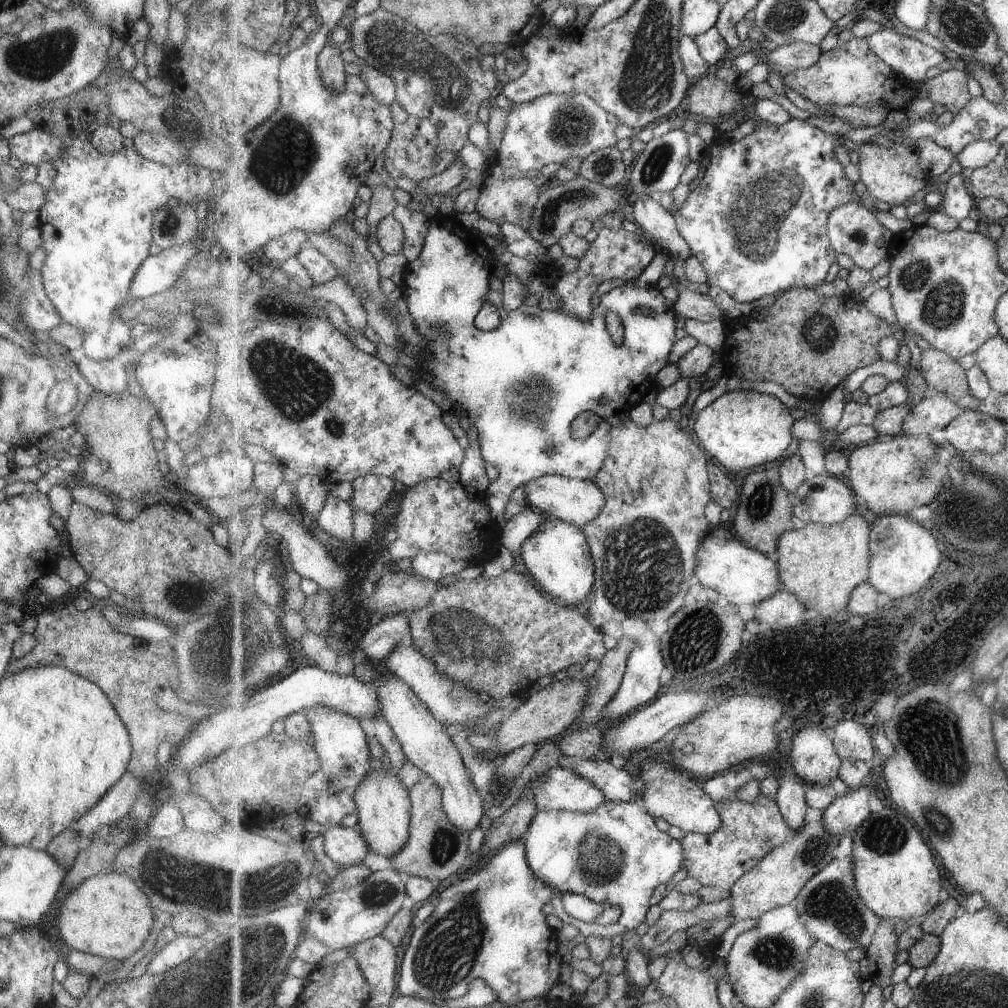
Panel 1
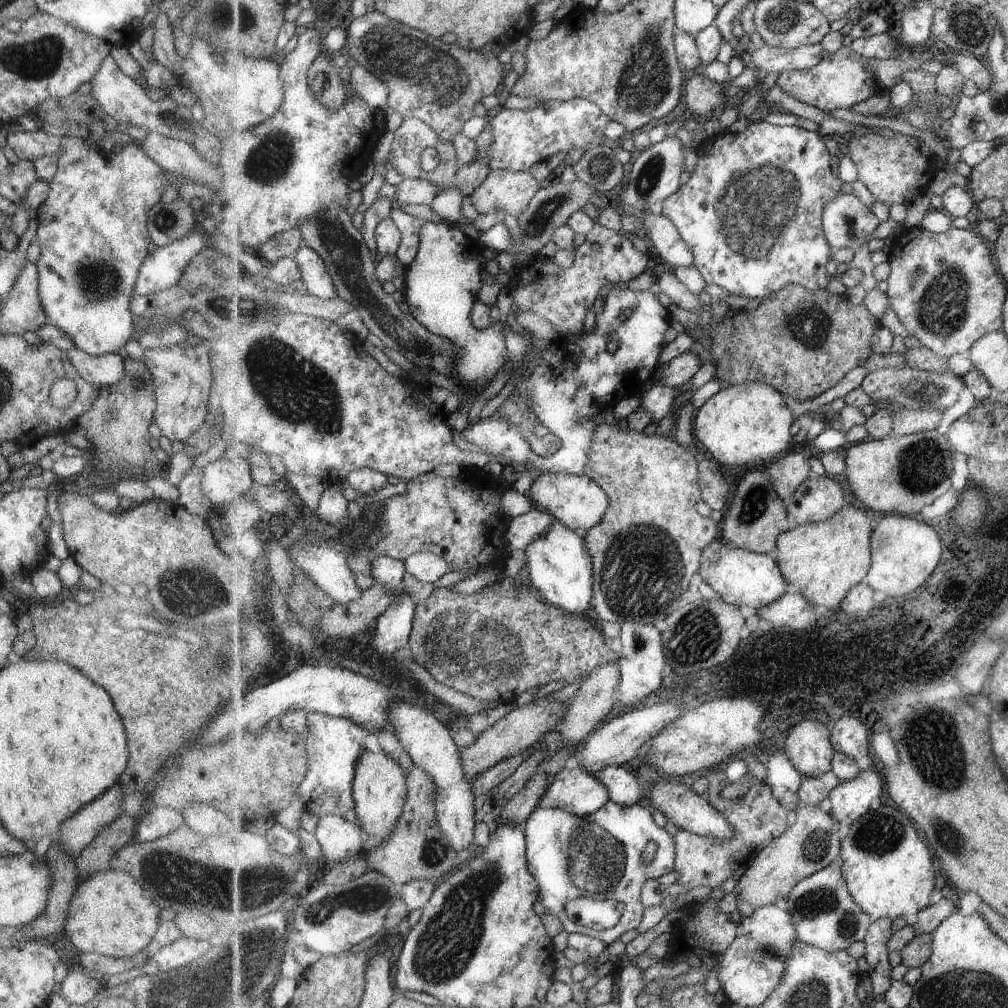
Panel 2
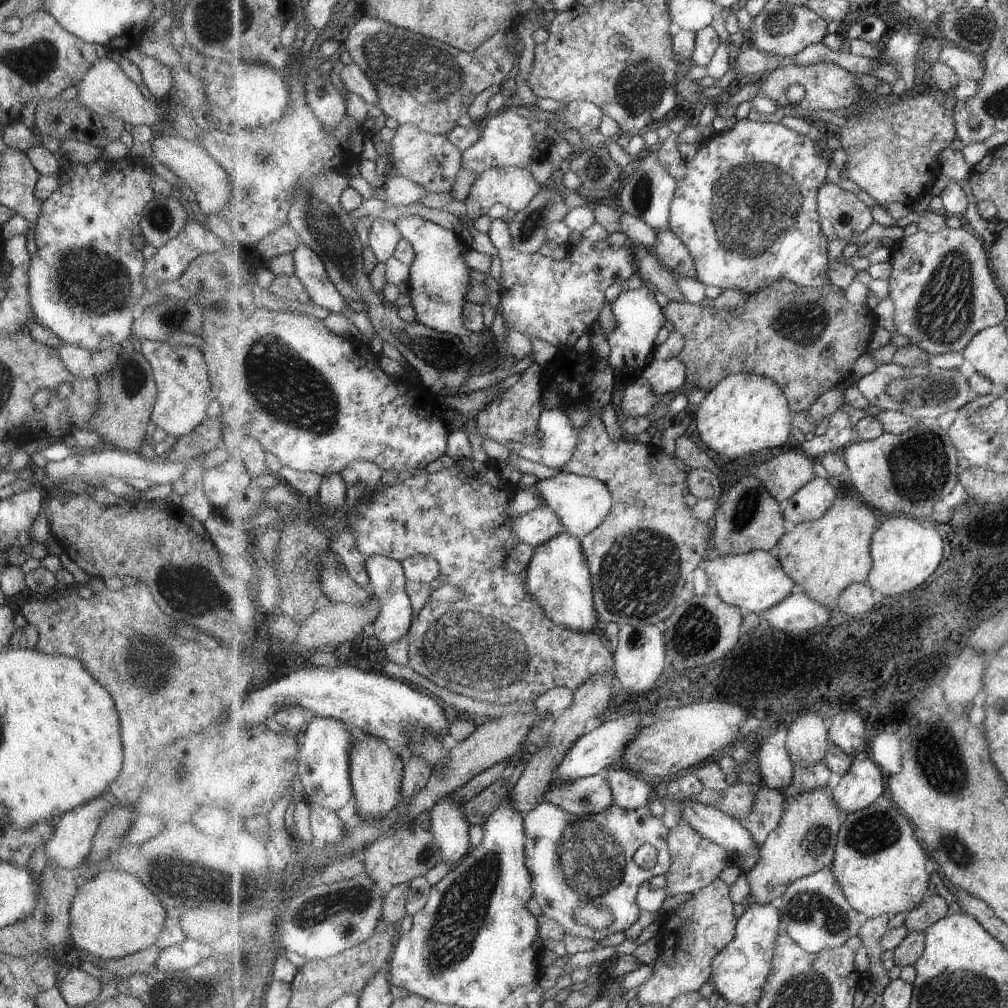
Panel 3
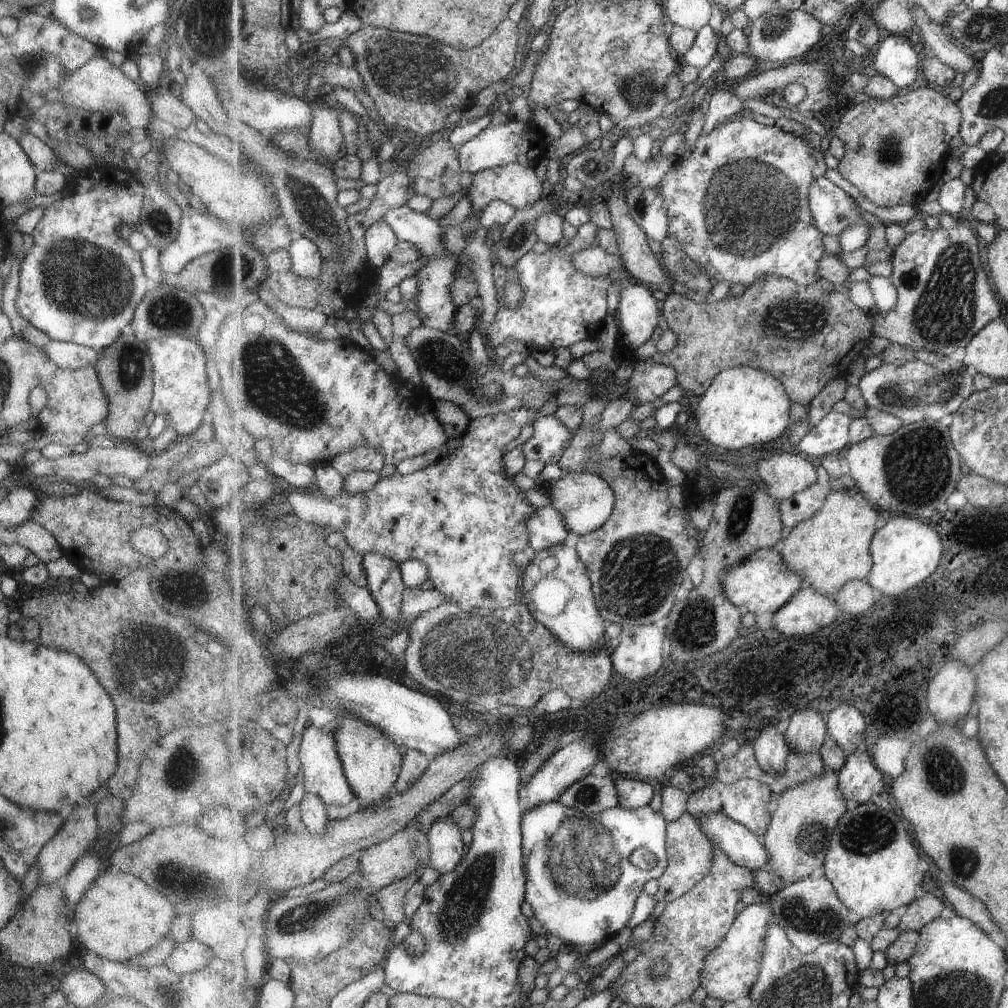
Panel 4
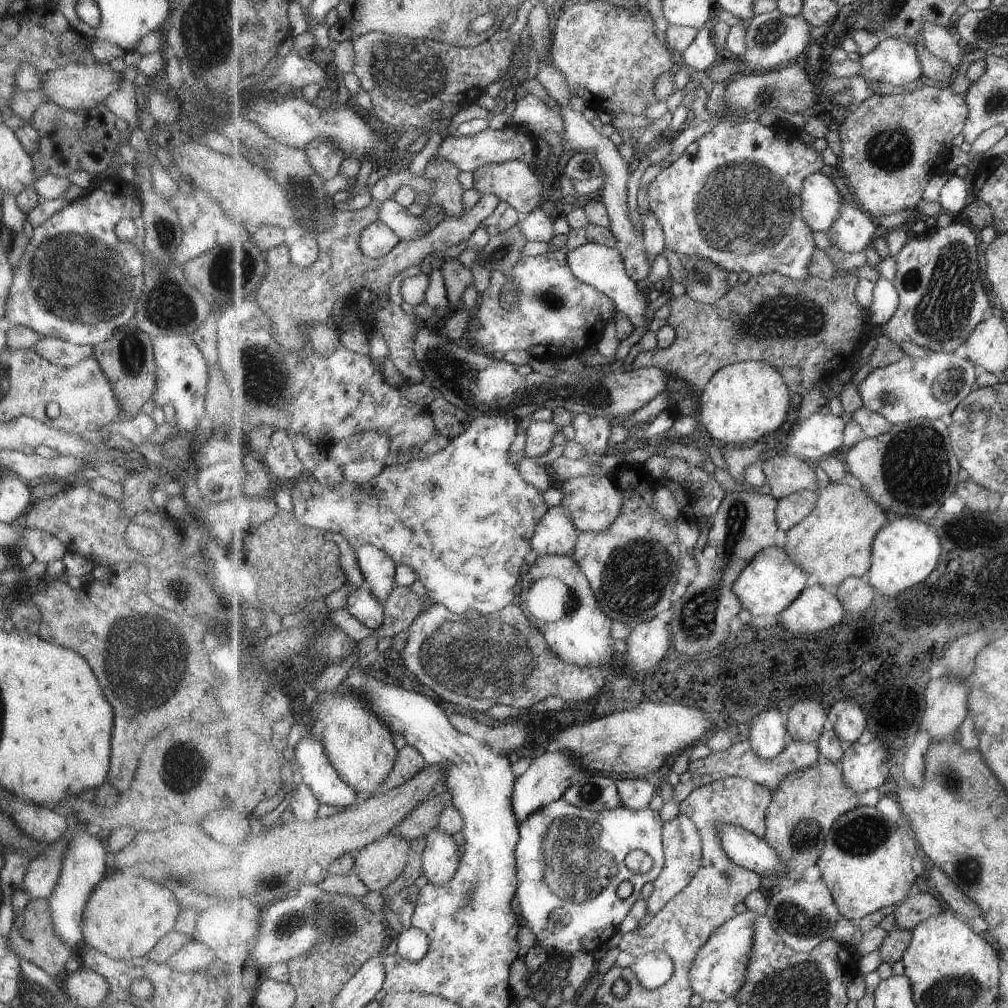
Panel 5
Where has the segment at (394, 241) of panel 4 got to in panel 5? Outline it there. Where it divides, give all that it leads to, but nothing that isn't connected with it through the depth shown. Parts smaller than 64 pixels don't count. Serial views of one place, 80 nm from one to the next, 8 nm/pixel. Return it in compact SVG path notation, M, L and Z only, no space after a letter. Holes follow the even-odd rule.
M383 221L371 223L362 230L360 236L362 251L372 259L388 255L402 240Z

